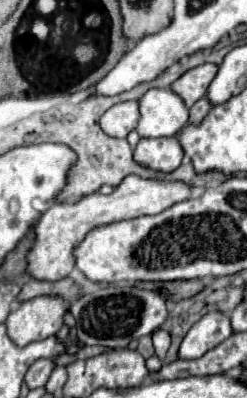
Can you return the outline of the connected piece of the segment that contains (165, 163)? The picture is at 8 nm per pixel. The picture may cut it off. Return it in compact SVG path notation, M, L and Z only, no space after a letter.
M176 136L172 138L140 138L134 148L134 160L142 166L160 172L172 172L182 162L182 146Z

